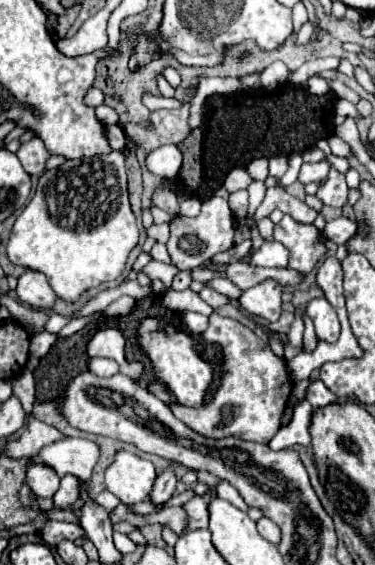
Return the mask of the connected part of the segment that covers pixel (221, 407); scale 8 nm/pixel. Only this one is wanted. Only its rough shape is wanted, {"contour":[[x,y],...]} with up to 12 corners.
{"contour":[[210,314],[220,378],[202,408],[170,404],[206,438],[268,444],[292,392],[286,362],[238,320]]}

